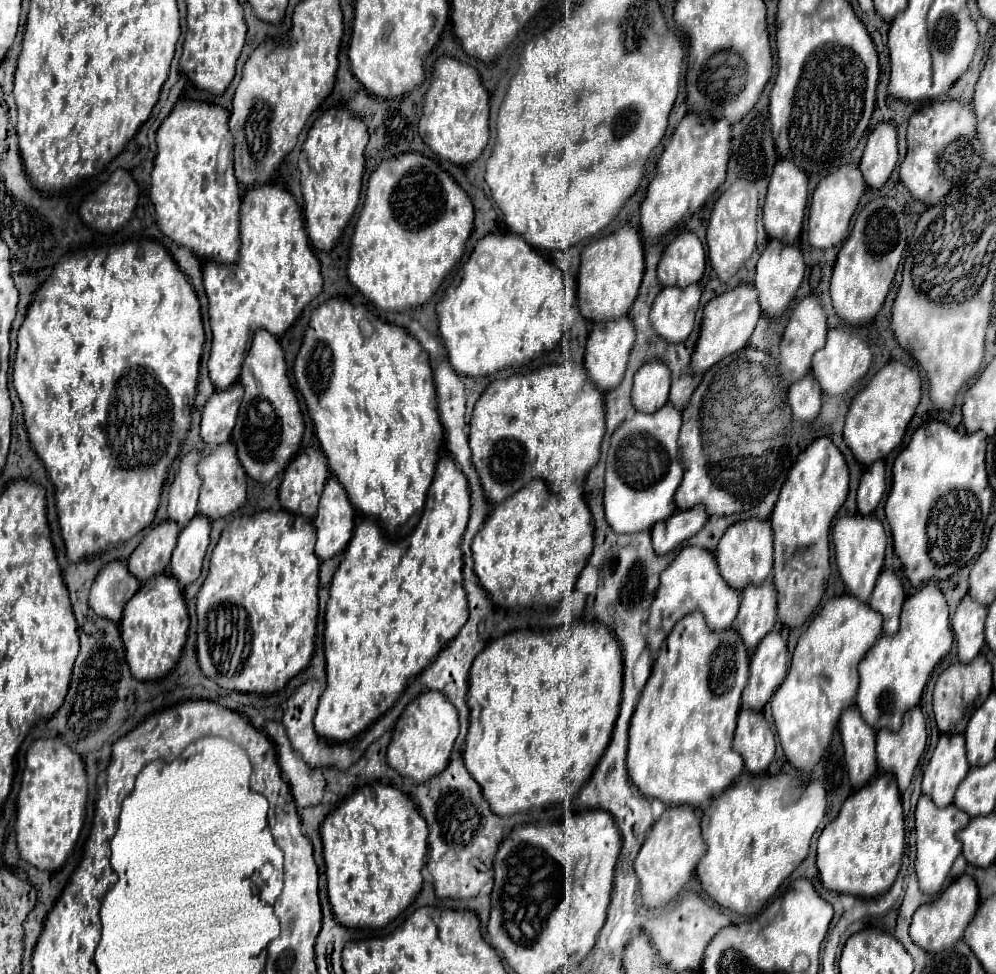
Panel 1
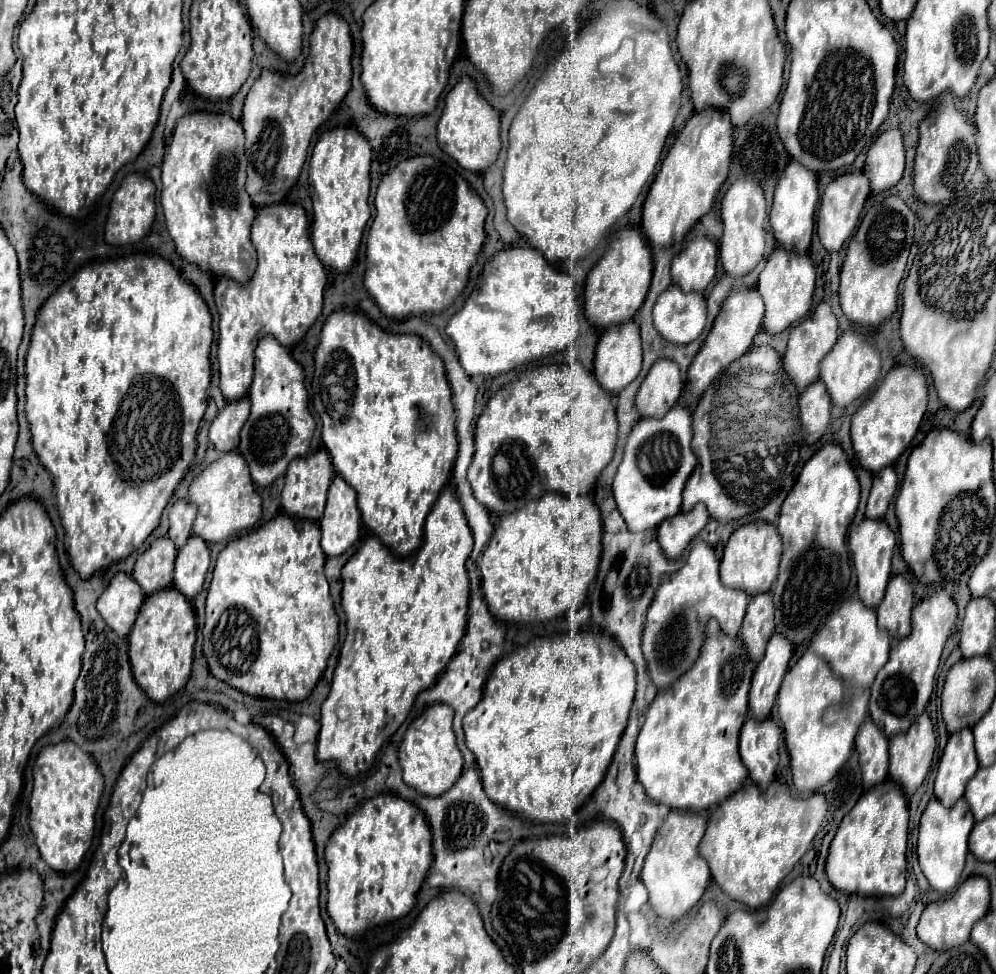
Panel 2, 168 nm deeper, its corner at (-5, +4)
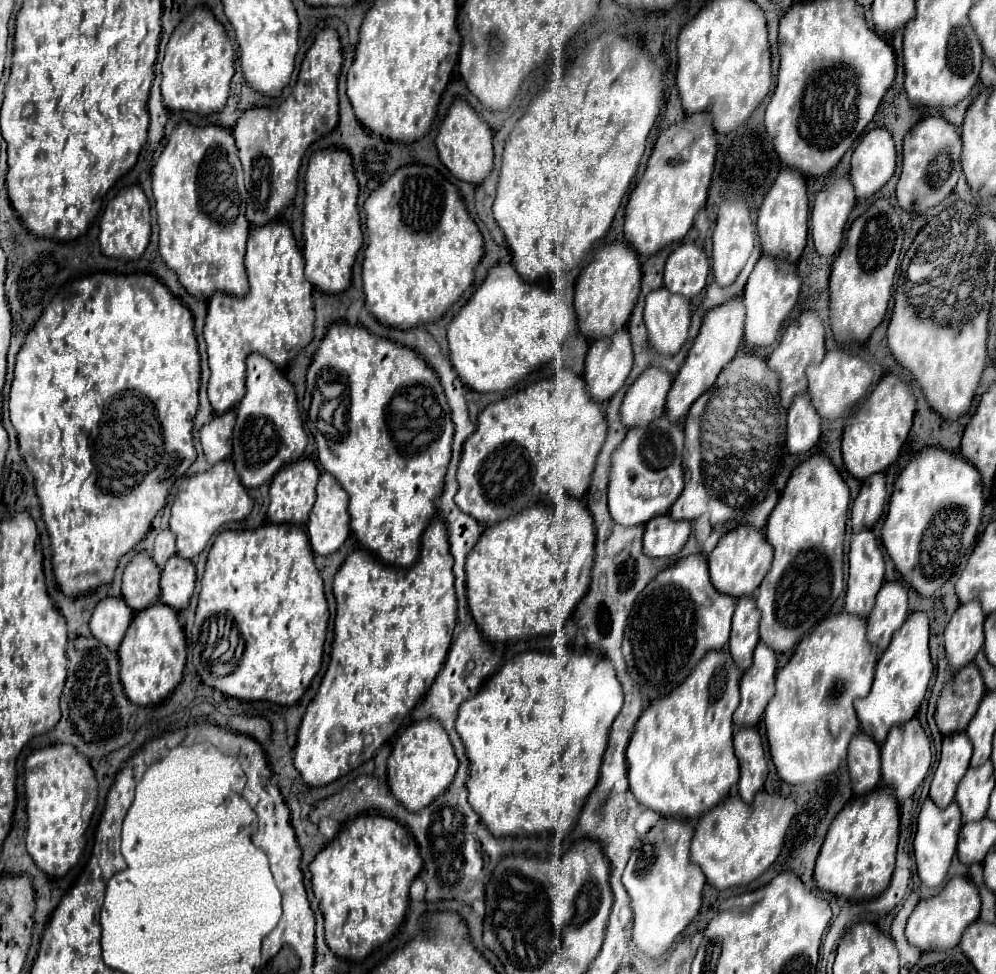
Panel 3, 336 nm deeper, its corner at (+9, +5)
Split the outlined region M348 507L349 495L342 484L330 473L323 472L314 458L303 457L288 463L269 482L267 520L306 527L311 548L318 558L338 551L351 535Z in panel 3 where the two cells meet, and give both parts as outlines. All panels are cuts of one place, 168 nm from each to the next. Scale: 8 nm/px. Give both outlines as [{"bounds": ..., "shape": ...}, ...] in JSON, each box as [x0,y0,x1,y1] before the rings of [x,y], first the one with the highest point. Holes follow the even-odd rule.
[{"bounds":[267,457,321,527],"shape":[[[305,457],[290,462],[278,470],[278,473],[269,482],[269,506],[267,506],[269,523],[292,523],[306,527],[312,506],[316,502],[317,484],[321,472],[316,459]]]},{"bounds":[306,471,351,558],"shape":[[[322,471],[317,484],[316,502],[312,506],[306,526],[310,545],[316,557],[322,558],[338,551],[351,535],[348,507],[349,495],[342,488],[342,484],[338,483],[338,480],[330,473]]]}]

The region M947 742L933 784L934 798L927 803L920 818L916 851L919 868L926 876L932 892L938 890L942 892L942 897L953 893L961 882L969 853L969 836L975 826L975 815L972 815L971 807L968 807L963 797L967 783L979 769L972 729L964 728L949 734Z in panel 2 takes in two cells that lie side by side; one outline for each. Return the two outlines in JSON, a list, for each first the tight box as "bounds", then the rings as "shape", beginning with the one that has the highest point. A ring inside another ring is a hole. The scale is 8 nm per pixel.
[{"bounds":[933,729,979,808],"shape":[[[972,729],[949,734],[947,742],[933,785],[934,797],[951,808],[964,797],[967,783],[978,771],[979,762]]]},{"bounds":[917,797,975,897],"shape":[[[935,797],[930,799],[920,818],[917,837],[917,858],[921,871],[926,876],[932,892],[938,890],[944,897],[953,893],[961,882],[961,875],[969,853],[969,836],[972,827],[975,826],[975,815],[972,815],[971,807],[966,800],[960,798],[951,808],[943,804]]]}]

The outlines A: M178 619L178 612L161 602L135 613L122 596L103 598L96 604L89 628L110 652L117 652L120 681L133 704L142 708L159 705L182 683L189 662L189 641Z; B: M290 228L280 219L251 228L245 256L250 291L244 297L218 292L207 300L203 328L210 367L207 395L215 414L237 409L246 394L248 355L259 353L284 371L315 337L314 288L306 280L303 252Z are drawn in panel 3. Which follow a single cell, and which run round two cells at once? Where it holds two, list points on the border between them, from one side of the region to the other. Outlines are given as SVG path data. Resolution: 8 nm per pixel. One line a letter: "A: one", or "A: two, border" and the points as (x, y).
A: two, border (134, 613), (125, 632), (117, 651)
B: one

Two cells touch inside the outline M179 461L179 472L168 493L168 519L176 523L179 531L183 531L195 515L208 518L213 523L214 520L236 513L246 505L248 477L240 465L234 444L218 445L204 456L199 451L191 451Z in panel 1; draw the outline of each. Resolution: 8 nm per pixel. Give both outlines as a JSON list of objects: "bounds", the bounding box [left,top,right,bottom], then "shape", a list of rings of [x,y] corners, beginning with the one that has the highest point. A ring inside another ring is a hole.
[{"bounds":[196,443,247,523],"shape":[[[225,443],[211,448],[208,455],[204,455],[198,464],[201,489],[196,515],[208,518],[210,523],[225,518],[243,509],[247,502],[247,480],[245,469],[240,465],[236,448],[232,443]]]},{"bounds":[168,451,203,531],"shape":[[[199,451],[188,452],[180,458],[180,469],[173,479],[168,493],[168,519],[183,531],[187,523],[196,515],[201,482],[198,464],[203,455]]]}]

